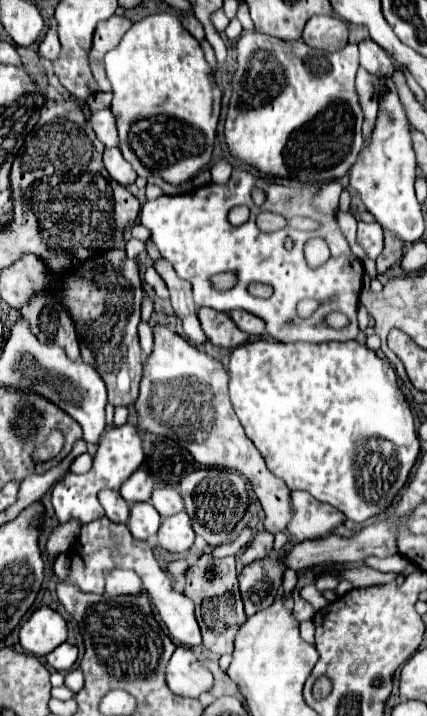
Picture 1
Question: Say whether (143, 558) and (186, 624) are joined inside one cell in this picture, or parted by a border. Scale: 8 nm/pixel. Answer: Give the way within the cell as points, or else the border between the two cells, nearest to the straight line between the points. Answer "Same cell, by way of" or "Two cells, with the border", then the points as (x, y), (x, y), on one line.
Same cell, by way of (173, 602)

